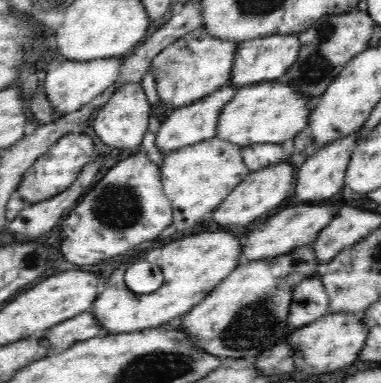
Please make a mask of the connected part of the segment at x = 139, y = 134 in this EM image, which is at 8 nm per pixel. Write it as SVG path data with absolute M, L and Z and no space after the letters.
M127 83L115 90L109 101L106 101L105 105L98 110L97 117L93 121L93 128L101 141L113 149L141 147L141 141L143 141L143 137L147 133L147 125L149 125L149 105L142 84Z

